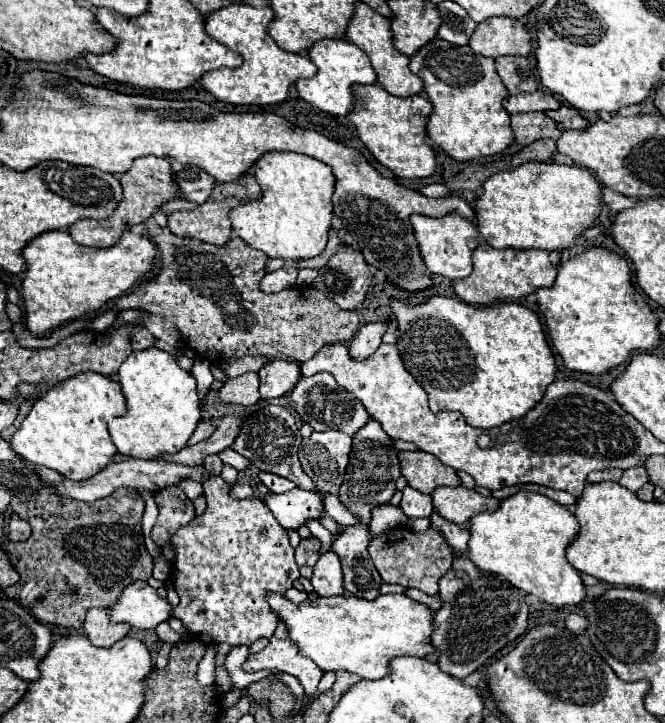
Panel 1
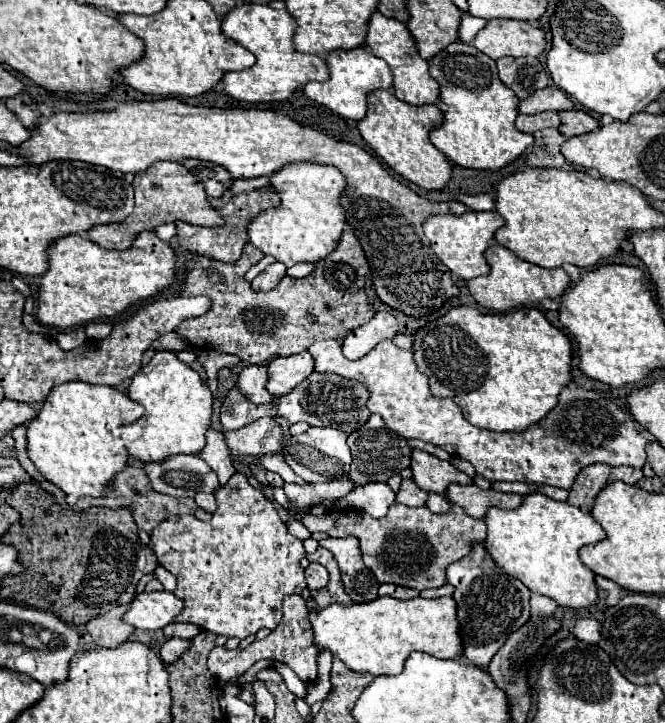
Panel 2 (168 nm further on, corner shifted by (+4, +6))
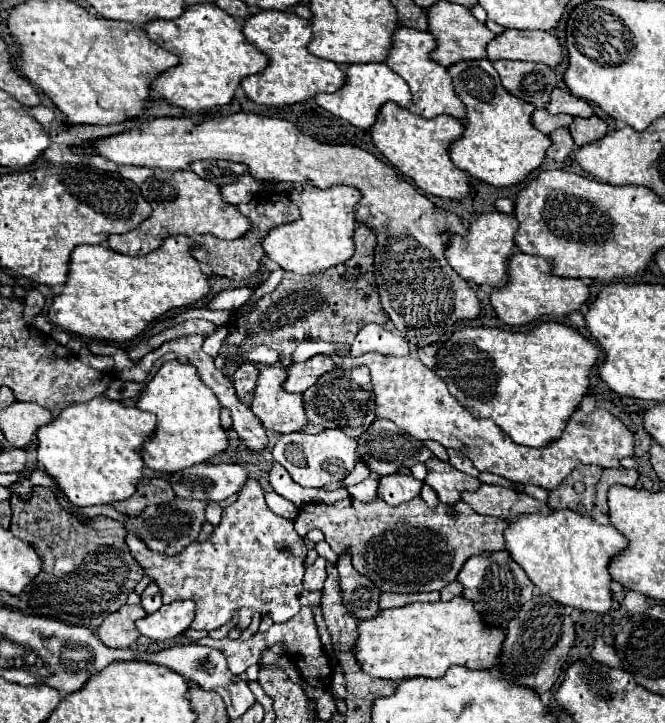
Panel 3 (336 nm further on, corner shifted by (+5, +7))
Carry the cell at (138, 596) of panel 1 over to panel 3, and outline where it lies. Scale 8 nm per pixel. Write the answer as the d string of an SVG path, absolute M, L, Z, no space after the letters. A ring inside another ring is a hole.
M177 600L169 606L161 606L155 614L137 622L137 630L151 640L169 640L183 634L193 622L195 604L191 600Z

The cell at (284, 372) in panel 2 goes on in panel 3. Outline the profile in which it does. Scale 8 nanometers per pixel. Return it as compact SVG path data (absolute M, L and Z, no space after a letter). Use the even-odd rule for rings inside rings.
M313 356L309 358L307 362L301 362L301 364L291 364L287 368L287 382L283 384L283 388L287 392L305 392L309 386L313 386L317 382L317 378L325 372L331 372L335 370L335 362L327 356Z

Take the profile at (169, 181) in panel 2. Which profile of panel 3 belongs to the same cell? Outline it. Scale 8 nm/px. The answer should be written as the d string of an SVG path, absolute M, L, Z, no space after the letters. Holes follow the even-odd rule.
M165 172L163 176L151 176L143 182L141 194L151 204L153 214L137 230L127 234L109 236L107 244L111 250L127 256L145 256L161 246L167 236L199 236L213 234L223 240L237 240L251 230L251 222L233 206L221 198L221 188L209 180L199 178L195 172Z

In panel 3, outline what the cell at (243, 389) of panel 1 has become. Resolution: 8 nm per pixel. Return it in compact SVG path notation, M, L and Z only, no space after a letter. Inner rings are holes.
M265 366L259 372L255 400L251 404L253 414L259 418L265 430L279 434L299 432L309 422L305 418L305 406L301 394L291 394L283 390L287 370L279 366Z

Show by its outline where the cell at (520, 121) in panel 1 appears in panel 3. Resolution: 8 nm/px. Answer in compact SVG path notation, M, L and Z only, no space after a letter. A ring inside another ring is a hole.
M537 108L533 112L533 126L545 134L551 134L553 130L561 128L561 126L569 126L573 122L573 116L569 114L549 114L545 108Z

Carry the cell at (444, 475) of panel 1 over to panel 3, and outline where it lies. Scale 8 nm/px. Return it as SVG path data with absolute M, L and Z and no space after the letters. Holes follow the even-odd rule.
M431 458L425 462L429 474L425 482L437 492L439 500L447 506L453 506L461 502L461 492L475 492L479 490L481 482L469 474L463 474L455 470L449 462L443 462L439 458Z

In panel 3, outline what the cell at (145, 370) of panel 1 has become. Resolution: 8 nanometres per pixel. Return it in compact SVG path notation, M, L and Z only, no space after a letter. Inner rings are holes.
M177 360L165 362L141 392L137 406L141 410L153 412L159 420L155 434L145 442L141 450L145 466L151 470L175 474L189 466L209 462L213 456L229 448L227 432L219 424L221 406L217 396L203 384L197 368L191 364L181 364Z

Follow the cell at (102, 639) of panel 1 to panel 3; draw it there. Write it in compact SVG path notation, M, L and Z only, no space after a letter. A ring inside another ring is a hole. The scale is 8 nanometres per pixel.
M125 604L105 618L105 622L97 628L97 636L107 648L127 648L141 636L135 622L145 616L147 612L139 604Z

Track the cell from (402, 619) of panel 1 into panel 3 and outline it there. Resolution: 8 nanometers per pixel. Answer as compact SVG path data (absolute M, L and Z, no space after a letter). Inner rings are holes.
M457 596L449 602L415 602L403 608L381 610L377 618L361 620L355 654L363 672L375 678L441 678L447 668L455 664L473 670L491 670L499 666L503 640L503 628L485 624L473 602Z

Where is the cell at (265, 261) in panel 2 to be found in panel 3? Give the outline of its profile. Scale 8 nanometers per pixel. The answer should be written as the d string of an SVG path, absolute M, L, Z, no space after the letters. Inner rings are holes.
M222 325L215 330L215 332L208 336L203 343L203 351L211 356L212 358L216 358L219 355L219 350L222 346L223 339L228 334L228 327L226 325Z

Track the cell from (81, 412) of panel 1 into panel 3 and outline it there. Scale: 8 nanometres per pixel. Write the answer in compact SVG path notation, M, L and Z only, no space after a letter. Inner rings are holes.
M97 396L83 404L71 404L53 422L37 430L37 460L55 478L69 502L73 506L95 506L123 502L135 494L139 480L143 478L143 458L141 448L153 436L157 418L151 412L143 412L135 406L125 406L123 402L113 402Z

